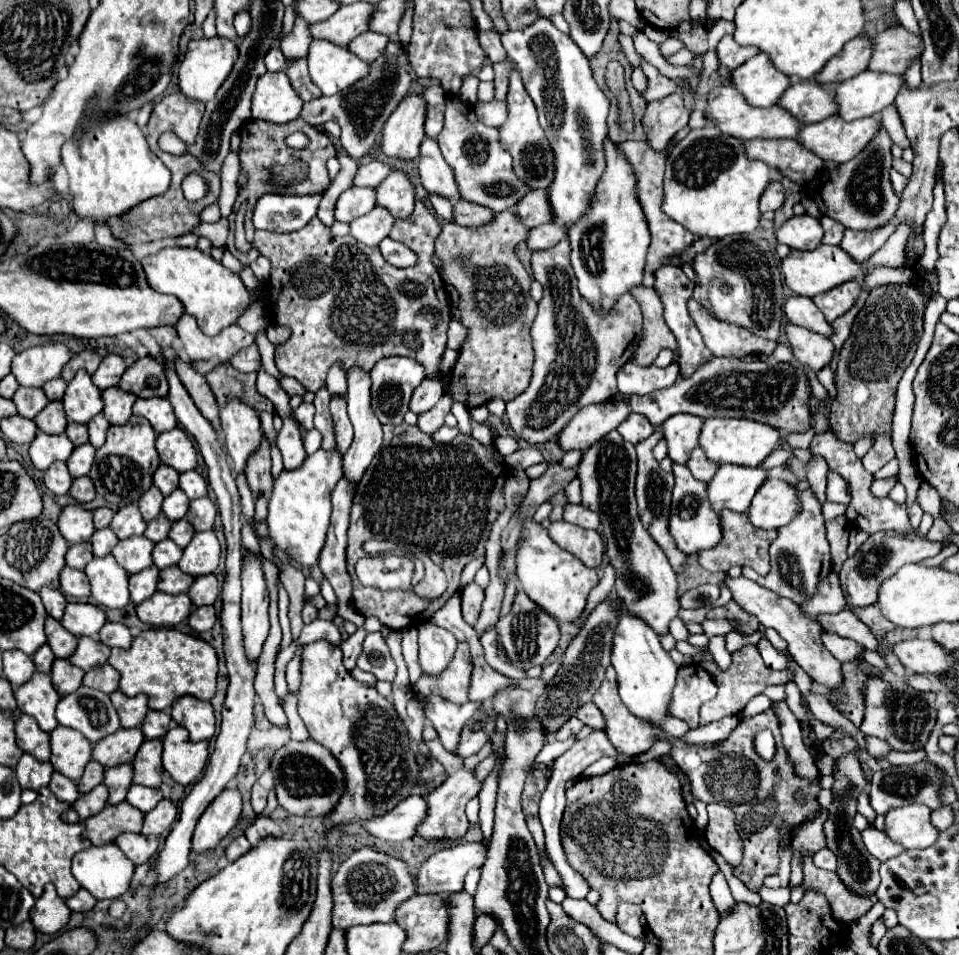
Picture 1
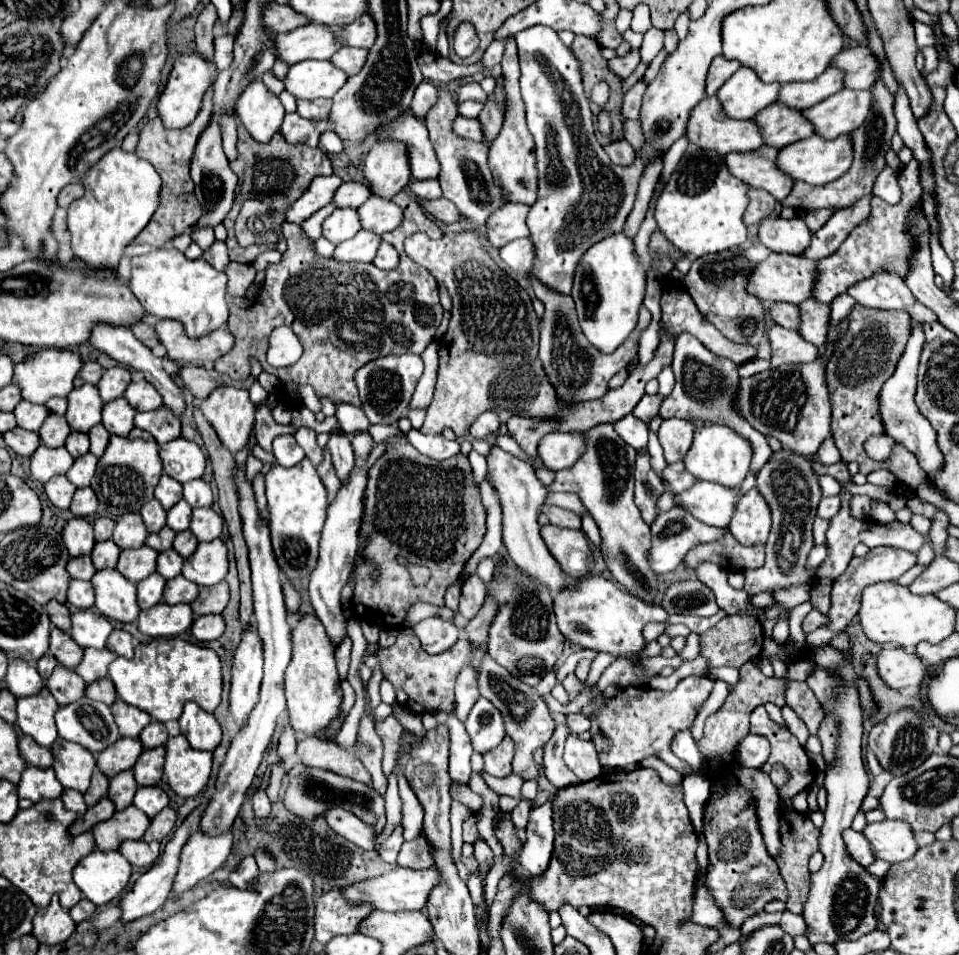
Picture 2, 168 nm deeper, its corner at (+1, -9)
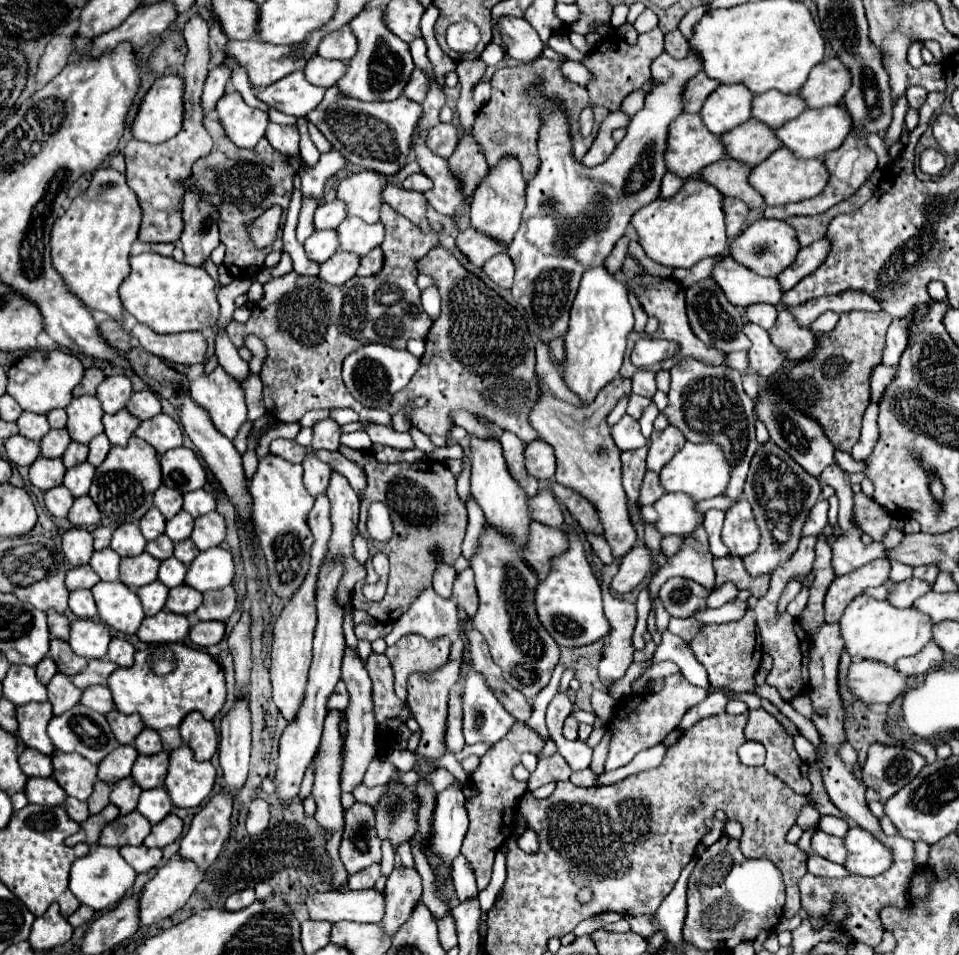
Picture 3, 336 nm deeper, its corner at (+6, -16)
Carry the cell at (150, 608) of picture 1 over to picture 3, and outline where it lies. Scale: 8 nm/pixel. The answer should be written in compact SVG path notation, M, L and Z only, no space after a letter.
M161 610L159 614L145 618L137 636L143 642L179 642L189 632L189 620L183 614Z

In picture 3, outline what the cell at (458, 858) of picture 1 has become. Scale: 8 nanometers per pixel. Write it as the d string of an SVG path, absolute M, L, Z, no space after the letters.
M345 890L345 892L317 892L307 898L309 920L351 920L379 924L385 910L383 894L371 890Z

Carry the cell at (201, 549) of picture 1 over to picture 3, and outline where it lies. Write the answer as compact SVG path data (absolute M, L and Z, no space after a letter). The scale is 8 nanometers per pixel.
M215 546L201 552L189 564L185 582L199 592L207 592L211 590L209 586L217 586L217 588L229 586L233 576L235 576L233 554L221 546Z

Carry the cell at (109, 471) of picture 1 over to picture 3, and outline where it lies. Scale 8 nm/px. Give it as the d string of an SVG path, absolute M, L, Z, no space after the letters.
M131 436L125 448L113 446L111 452L107 454L107 460L97 468L89 496L97 504L99 512L111 522L137 524L141 516L145 516L145 512L153 506L153 494L159 486L161 486L161 466L155 448L151 448L151 444L147 444L145 440Z

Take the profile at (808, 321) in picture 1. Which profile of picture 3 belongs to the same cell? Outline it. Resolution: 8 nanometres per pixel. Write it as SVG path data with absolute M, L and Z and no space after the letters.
M751 304L745 308L745 316L749 318L749 322L755 322L761 328L769 330L777 320L777 308L771 304Z

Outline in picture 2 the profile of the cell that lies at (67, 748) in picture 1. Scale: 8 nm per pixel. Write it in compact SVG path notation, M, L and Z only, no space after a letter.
M60 737L52 745L52 753L54 753L52 767L56 771L58 781L64 787L84 793L90 787L90 777L96 767L94 755L88 749L84 749L82 745L64 741Z

